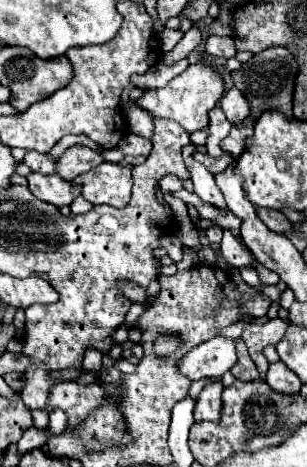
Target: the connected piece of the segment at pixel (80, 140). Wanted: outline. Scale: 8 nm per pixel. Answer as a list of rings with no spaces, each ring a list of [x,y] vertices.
[[[64,136],[52,150],[50,150],[50,156],[52,158],[60,158],[70,146],[74,146],[74,144],[82,144],[82,146],[88,146],[88,148],[97,151],[102,152],[104,148],[97,145],[96,143],[93,143],[90,138],[86,138],[86,136]]]

